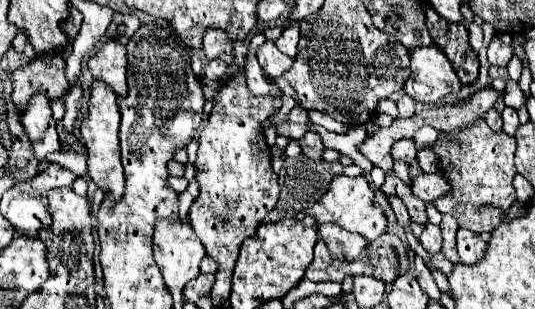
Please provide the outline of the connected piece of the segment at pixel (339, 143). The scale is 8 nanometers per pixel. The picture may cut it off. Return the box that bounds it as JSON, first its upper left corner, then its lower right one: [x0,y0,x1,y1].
[308,125,372,175]

